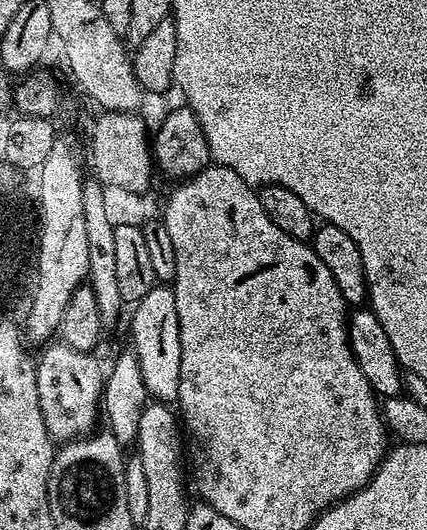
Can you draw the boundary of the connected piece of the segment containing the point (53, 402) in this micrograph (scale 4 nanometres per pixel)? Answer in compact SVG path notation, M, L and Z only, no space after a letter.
M65 343L54 344L47 344L41 350L42 358L39 356L36 361L36 391L40 395L40 411L44 415L44 425L48 427L51 441L55 443L77 441L78 438L85 438L95 428L93 425L98 419L100 421L104 369L98 366L94 355L81 353L79 349L74 349Z

